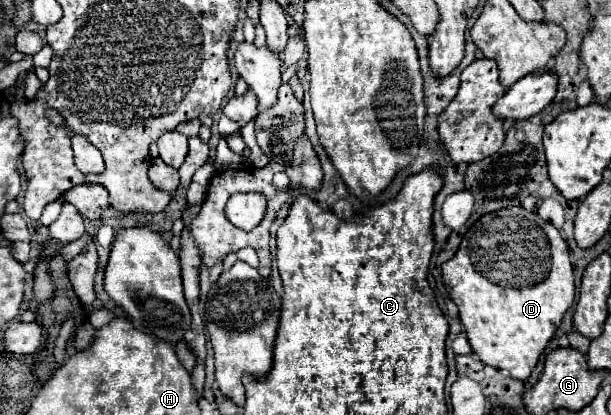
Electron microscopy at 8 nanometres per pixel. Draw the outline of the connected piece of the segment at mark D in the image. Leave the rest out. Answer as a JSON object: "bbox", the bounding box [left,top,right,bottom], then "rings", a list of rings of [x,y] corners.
{"bbox":[442,207,574,379],"rings":[[[506,207],[506,209],[500,209],[498,213],[488,213],[488,215],[482,215],[468,231],[466,235],[462,237],[462,243],[460,243],[460,249],[456,251],[456,255],[446,261],[442,265],[442,281],[444,281],[444,287],[446,287],[446,293],[448,297],[458,305],[458,311],[460,311],[460,323],[464,327],[464,333],[472,345],[472,353],[478,355],[478,359],[486,365],[492,365],[500,371],[506,371],[512,379],[528,379],[528,375],[532,373],[532,369],[536,367],[538,363],[538,357],[540,353],[544,351],[544,347],[548,345],[548,341],[552,339],[552,335],[556,333],[556,327],[558,323],[562,321],[564,313],[568,311],[568,307],[574,303],[574,271],[572,271],[572,261],[570,261],[570,253],[568,253],[568,243],[564,241],[564,237],[560,235],[560,231],[540,219],[538,213],[532,213],[532,211],[526,211],[522,207]]]}

